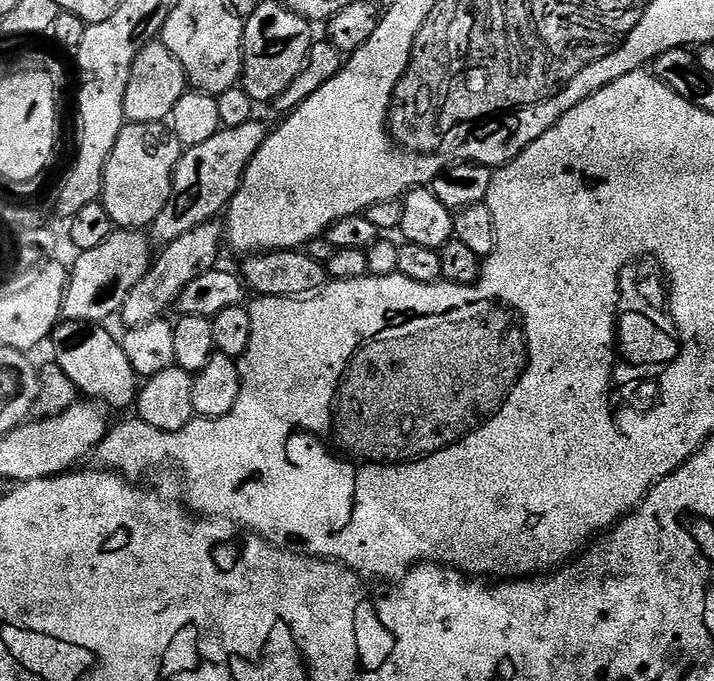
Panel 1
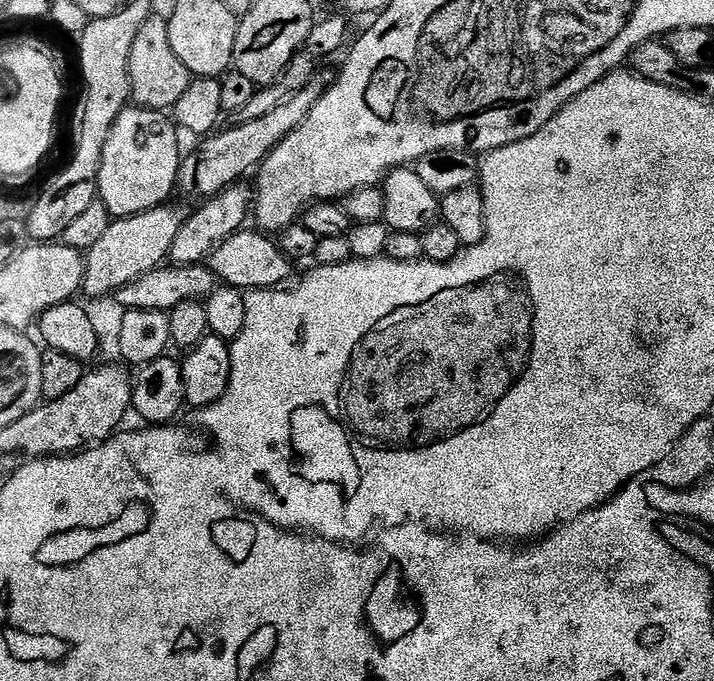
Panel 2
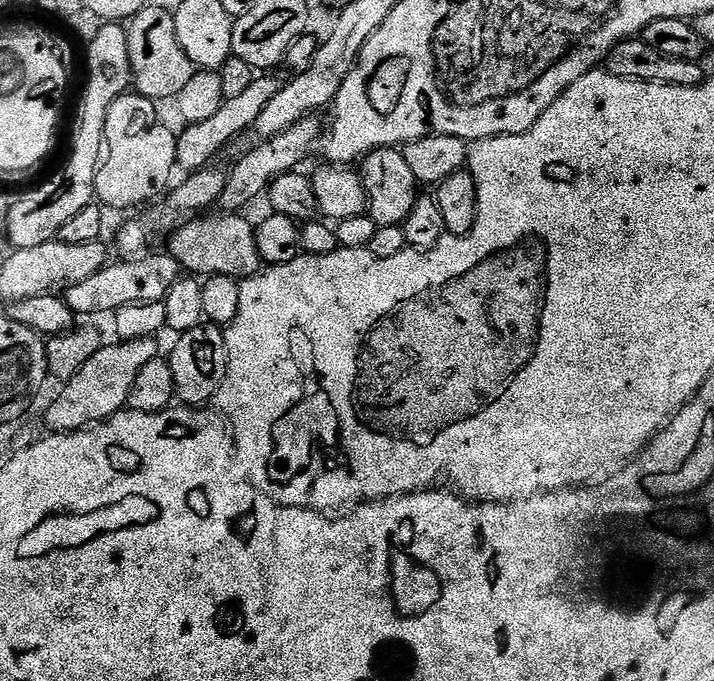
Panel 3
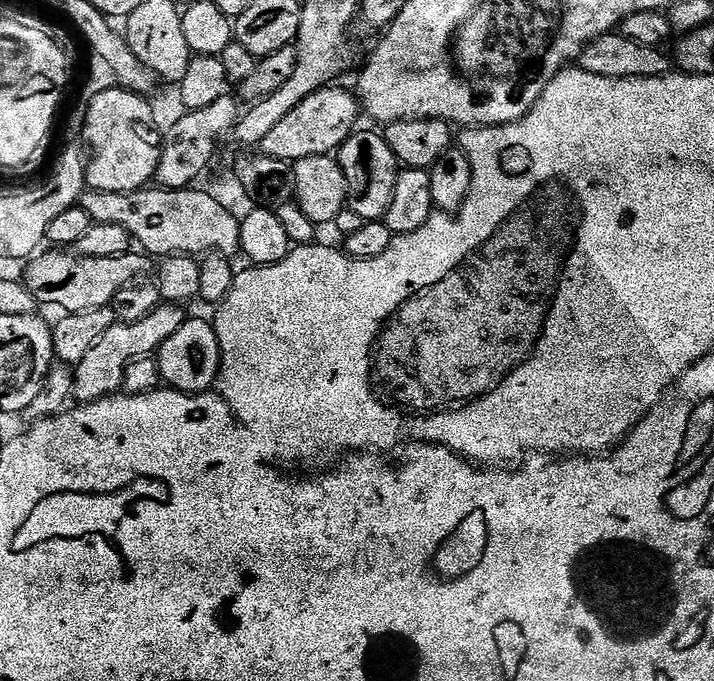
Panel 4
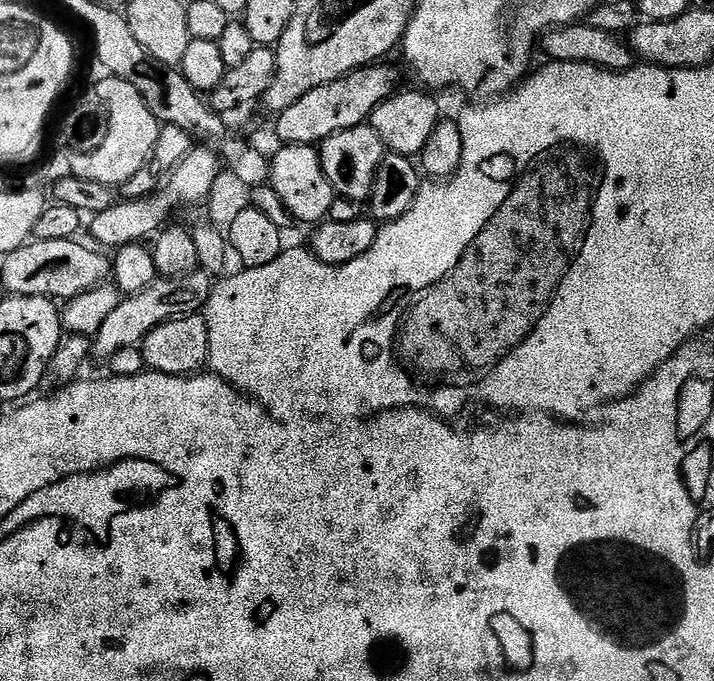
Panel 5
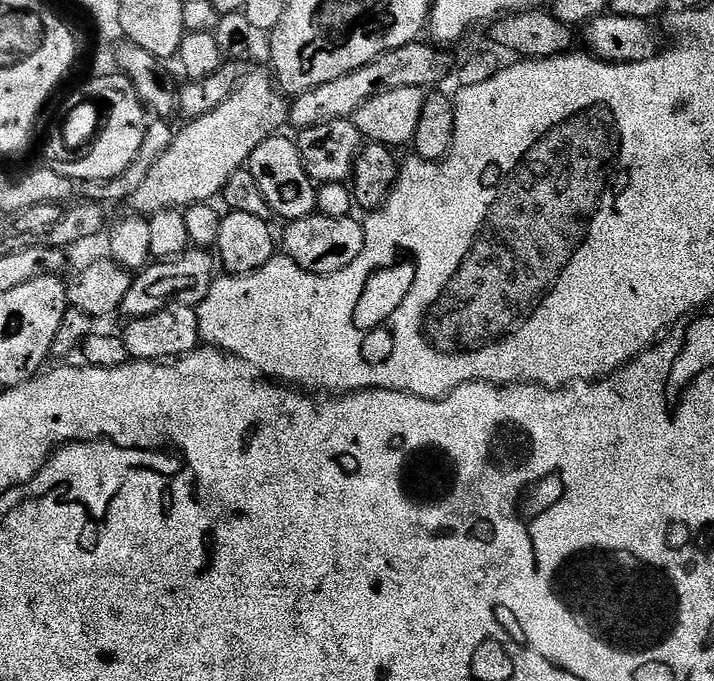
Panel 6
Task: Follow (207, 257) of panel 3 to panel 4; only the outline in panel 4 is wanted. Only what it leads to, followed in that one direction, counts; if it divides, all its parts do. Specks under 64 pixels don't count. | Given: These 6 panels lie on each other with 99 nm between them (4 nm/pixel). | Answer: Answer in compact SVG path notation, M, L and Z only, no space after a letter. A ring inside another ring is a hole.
M149 186L137 192L88 190L81 196L79 207L88 212L92 224L122 226L122 230L126 230L135 243L137 240L141 244L139 247L152 258L177 254L200 258L215 252L232 254L240 247L240 221L216 202L208 190L195 186Z

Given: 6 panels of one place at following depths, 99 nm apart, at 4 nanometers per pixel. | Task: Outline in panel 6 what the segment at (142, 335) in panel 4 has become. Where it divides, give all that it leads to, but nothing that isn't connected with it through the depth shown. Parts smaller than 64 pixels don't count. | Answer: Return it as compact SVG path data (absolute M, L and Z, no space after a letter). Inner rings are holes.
M187 250L175 259L161 259L159 262L149 263L148 267L133 279L130 290L124 299L123 315L135 318L149 316L170 304L187 304L189 306L200 304L202 298L206 298L214 279L212 260L214 264L214 256L211 251Z

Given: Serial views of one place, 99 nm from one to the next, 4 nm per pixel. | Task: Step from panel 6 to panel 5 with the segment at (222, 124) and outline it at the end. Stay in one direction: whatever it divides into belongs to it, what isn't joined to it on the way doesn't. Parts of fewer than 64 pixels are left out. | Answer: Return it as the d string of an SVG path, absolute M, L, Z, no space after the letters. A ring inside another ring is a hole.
M196 146L184 161L167 177L166 183L155 194L140 200L118 202L110 210L102 210L91 217L92 236L104 250L115 250L127 244L147 241L147 236L159 233L172 219L172 211L179 204L200 204L209 199L215 179L222 171L222 161L211 148Z

